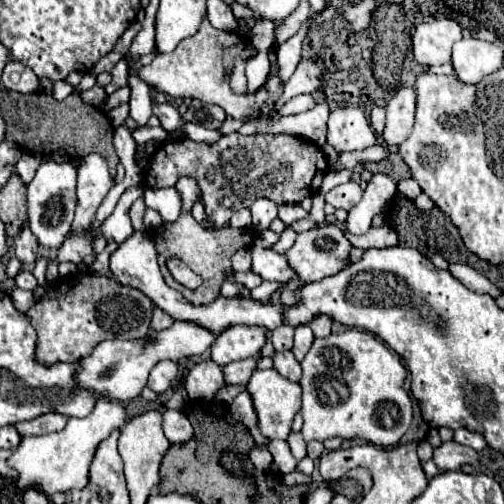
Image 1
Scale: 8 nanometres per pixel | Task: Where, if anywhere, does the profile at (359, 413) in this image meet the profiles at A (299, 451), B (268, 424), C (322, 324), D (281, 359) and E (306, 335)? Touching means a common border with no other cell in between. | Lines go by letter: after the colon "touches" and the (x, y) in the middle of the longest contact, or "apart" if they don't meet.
A: touches (303, 436)
B: touches (301, 396)
C: touches (323, 336)
D: touches (302, 372)
E: touches (308, 350)

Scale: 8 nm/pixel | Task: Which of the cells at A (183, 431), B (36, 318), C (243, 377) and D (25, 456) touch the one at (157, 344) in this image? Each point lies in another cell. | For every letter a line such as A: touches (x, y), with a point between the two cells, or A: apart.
A: apart
B: touches (108, 340)
C: apart
D: touches (113, 399)

